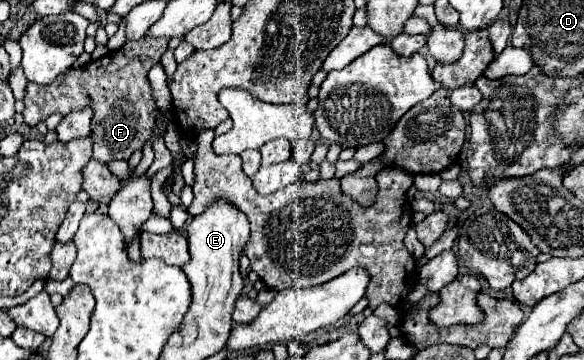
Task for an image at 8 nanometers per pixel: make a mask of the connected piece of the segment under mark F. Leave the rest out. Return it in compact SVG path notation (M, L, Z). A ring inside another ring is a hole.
M143 38L137 42L127 40L119 50L113 50L99 60L91 60L83 68L67 70L67 74L61 74L59 80L51 82L51 86L35 86L29 82L23 98L25 122L29 126L37 126L53 112L65 116L71 110L91 106L93 158L103 164L115 158L129 158L135 150L143 148L153 132L157 108L151 96L147 72L159 62L161 54L167 50L167 44L169 38Z

